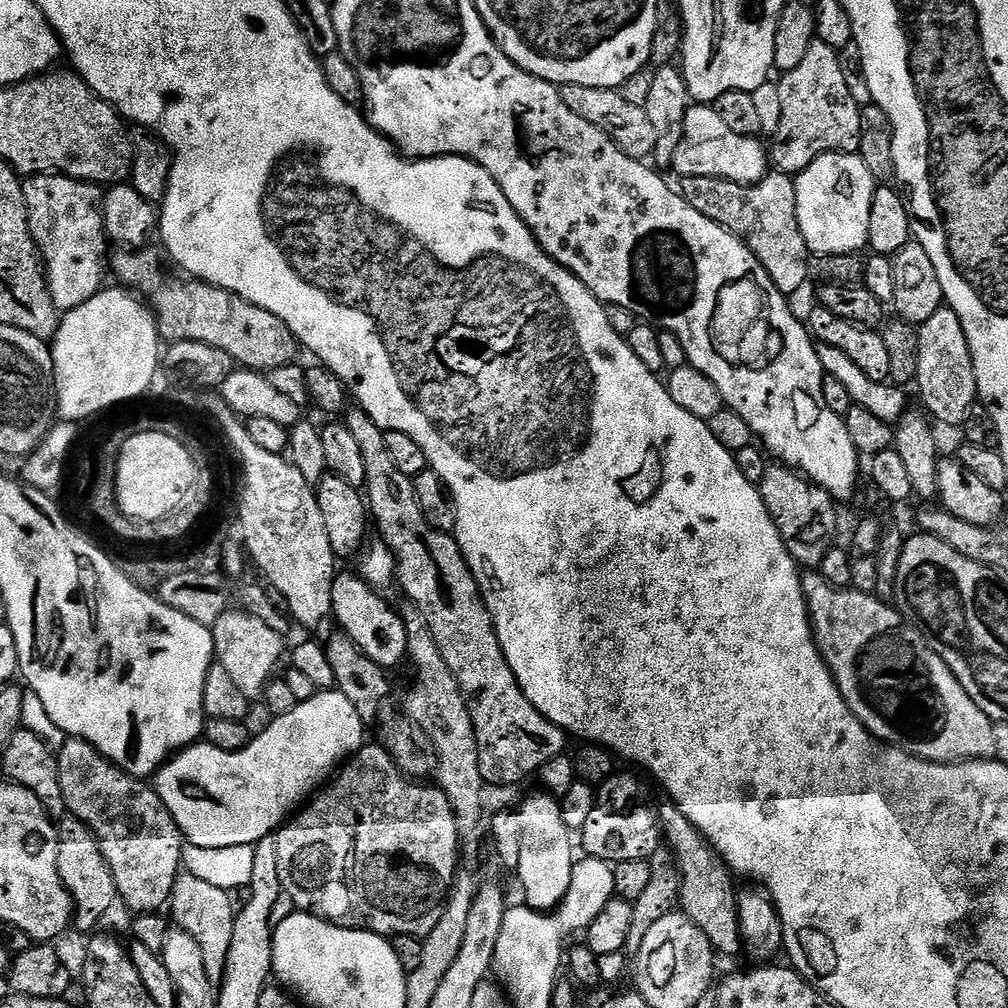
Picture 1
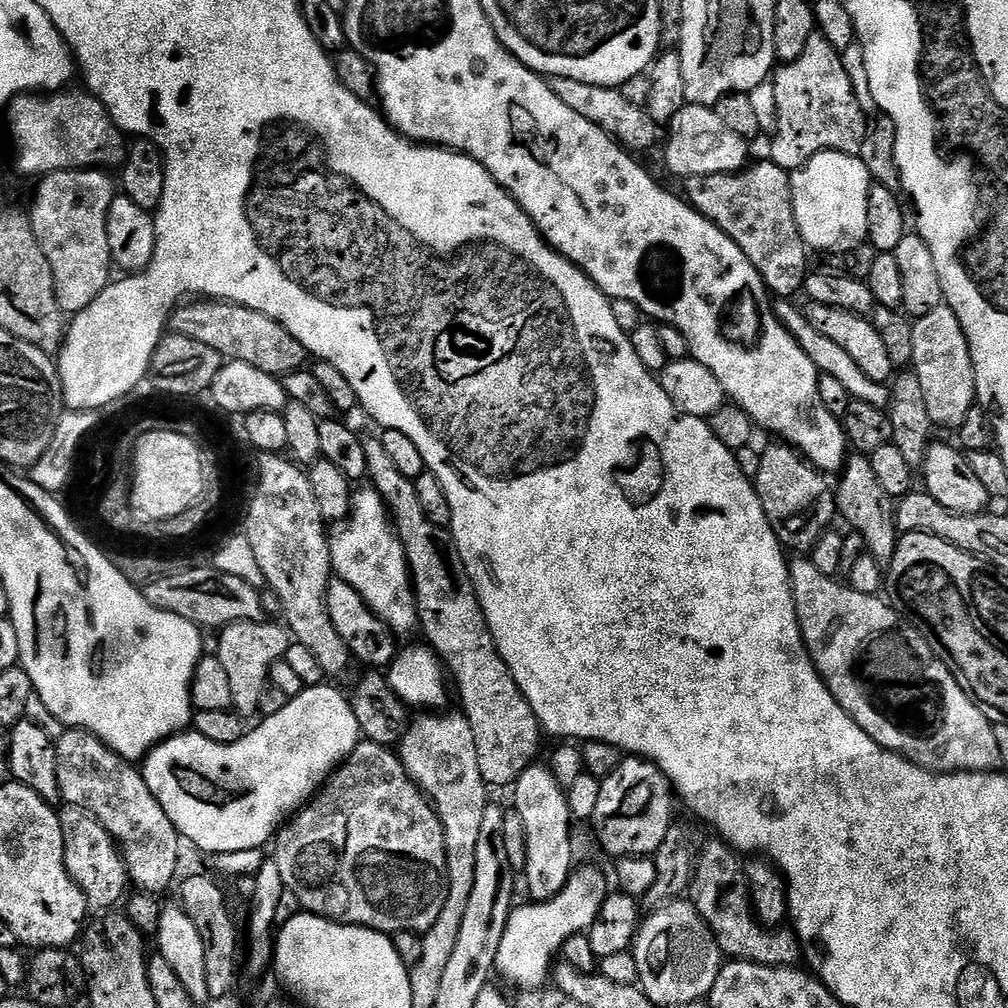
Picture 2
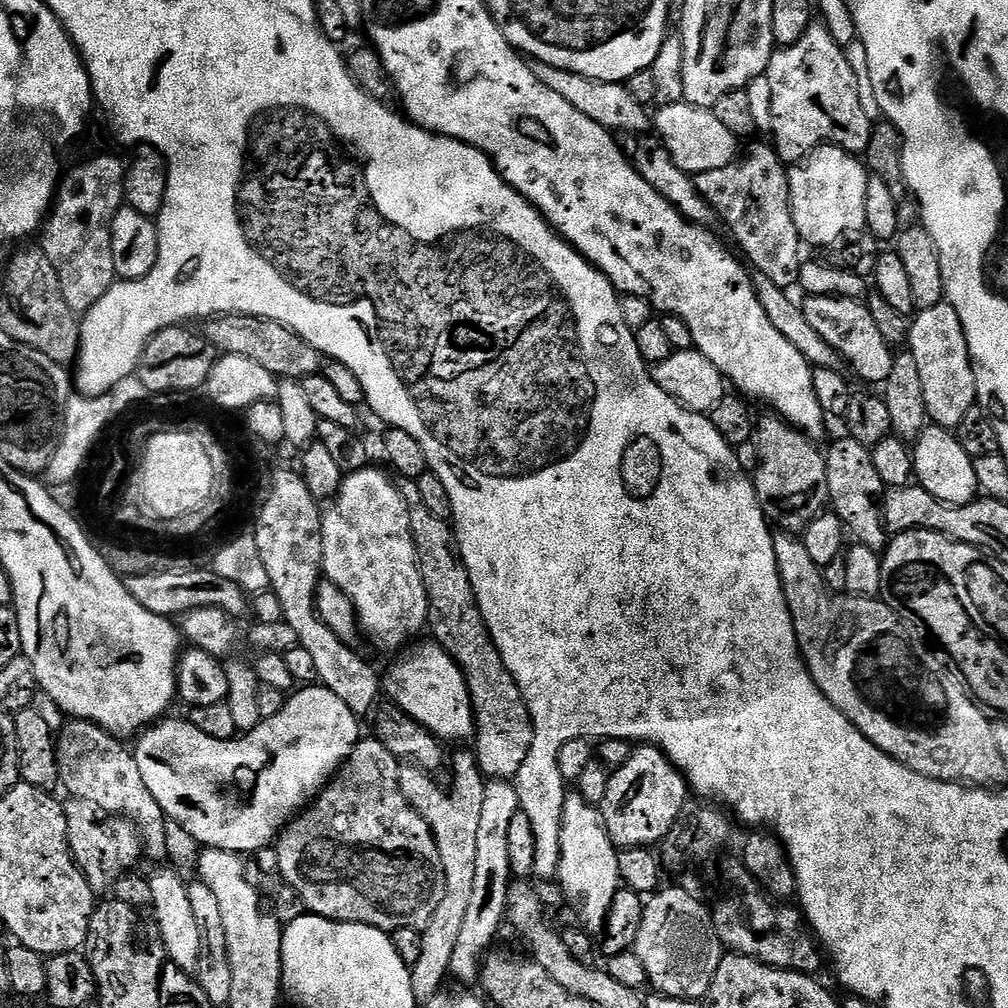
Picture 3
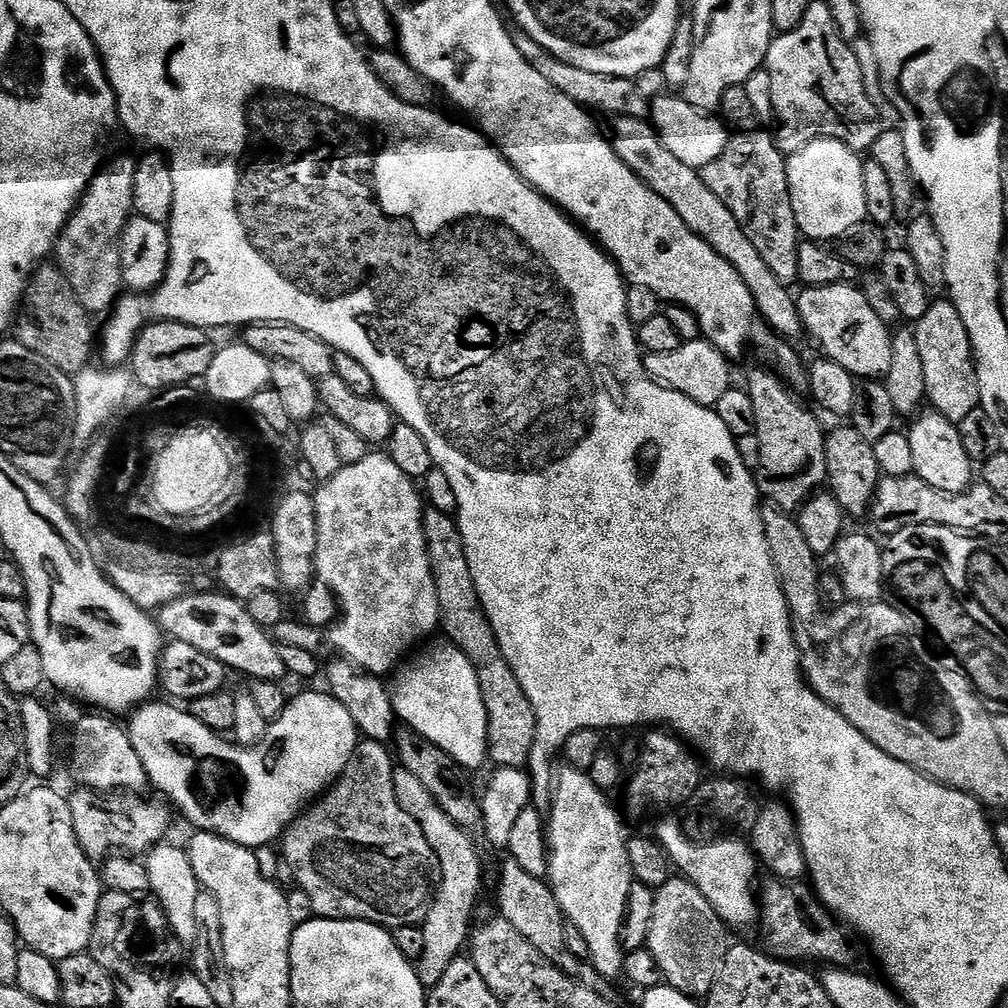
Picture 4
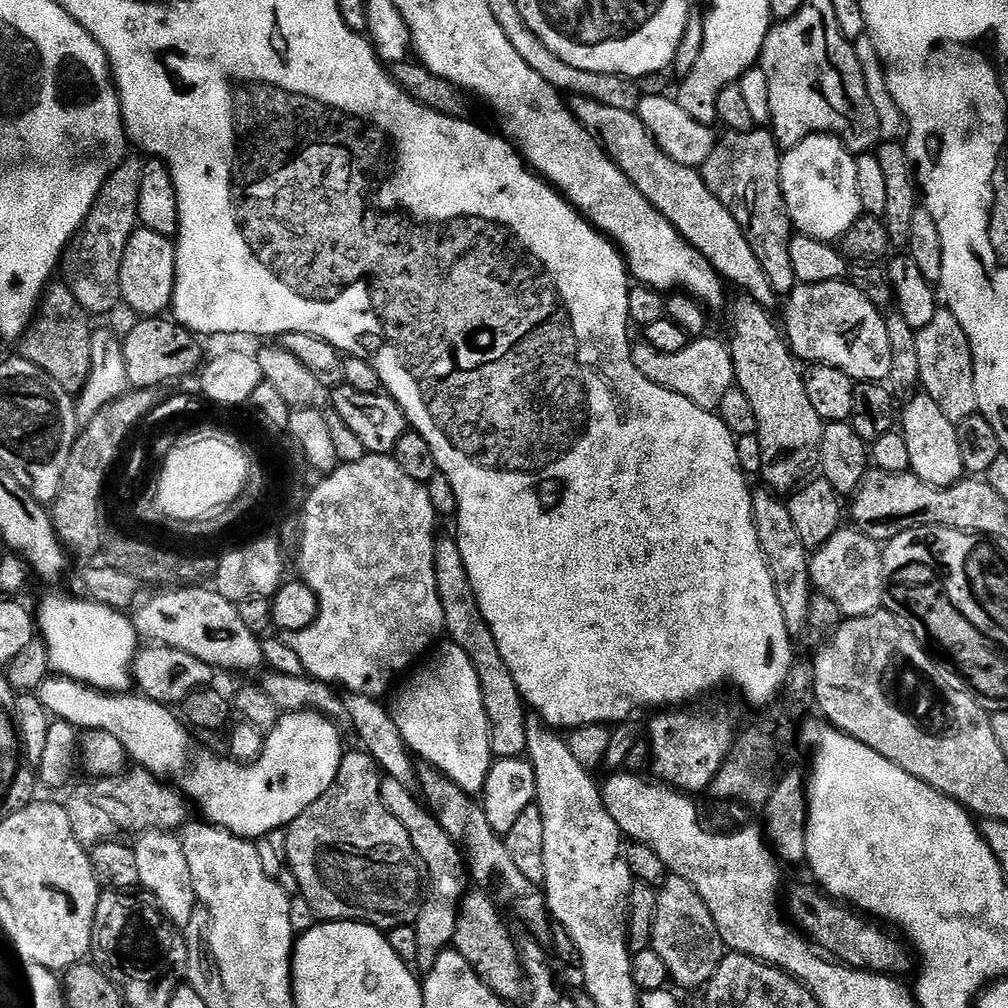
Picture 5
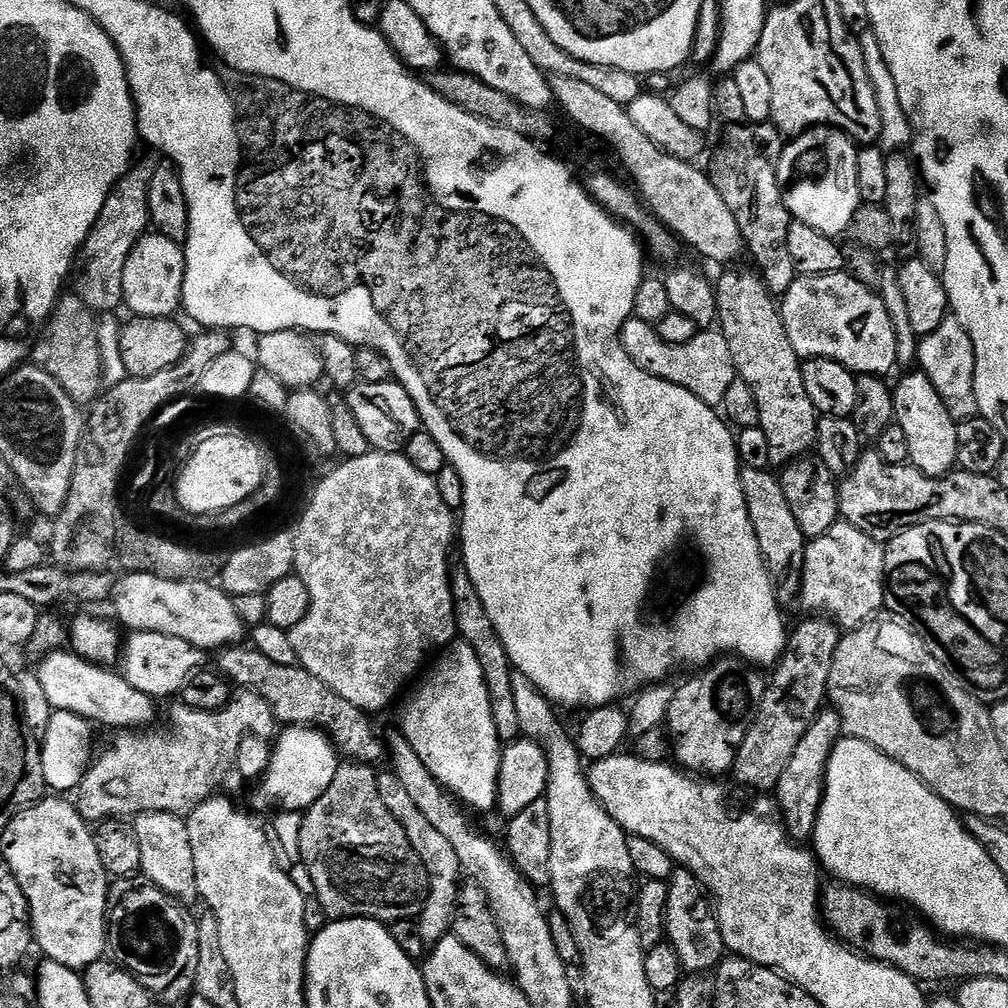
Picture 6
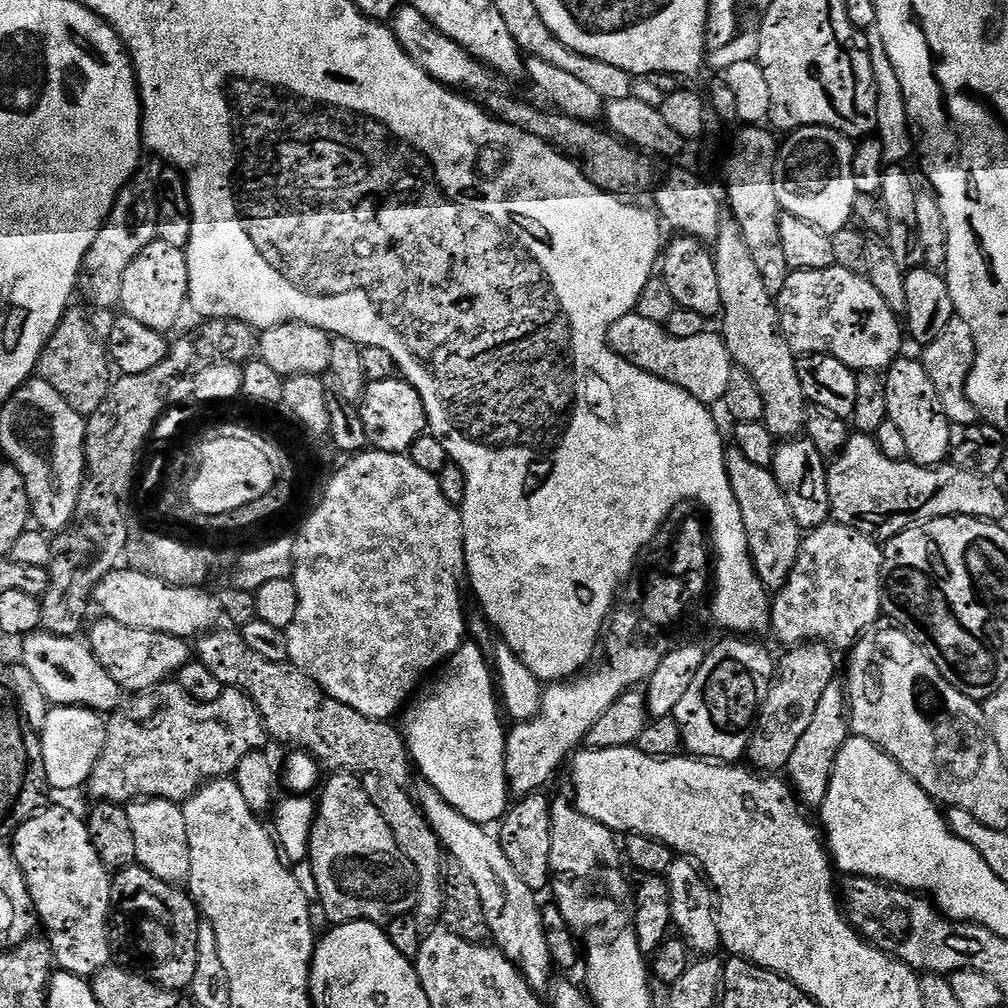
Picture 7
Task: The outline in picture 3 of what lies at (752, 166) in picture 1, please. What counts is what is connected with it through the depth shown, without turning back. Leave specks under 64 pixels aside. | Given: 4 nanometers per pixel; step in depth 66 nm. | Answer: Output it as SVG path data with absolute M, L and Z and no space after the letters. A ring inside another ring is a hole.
M687 102L657 107L655 111L654 132L656 128L657 134L660 135L659 143L683 172L695 174L706 170L718 170L736 159L738 138L725 121L723 124L715 116L715 111L696 108Z

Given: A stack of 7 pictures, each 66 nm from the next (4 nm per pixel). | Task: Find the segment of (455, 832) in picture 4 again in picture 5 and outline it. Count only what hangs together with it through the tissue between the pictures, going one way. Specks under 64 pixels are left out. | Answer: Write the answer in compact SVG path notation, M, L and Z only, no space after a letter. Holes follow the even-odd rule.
M384 778L380 781L380 793L384 799L384 805L388 807L388 812L394 814L394 818L398 818L406 826L416 847L416 852L421 861L426 862L427 871L428 868L432 871L430 895L424 901L422 914L416 919L414 927L418 934L421 957L435 958L452 944L454 932L458 930L460 904L466 895L466 889L469 887L469 885L467 886L468 880L464 877L466 860L462 855L461 845L444 829L444 825L440 823L439 819L421 803L418 796L418 801L416 801L414 794L416 792L412 788L402 786L402 782L397 780Z

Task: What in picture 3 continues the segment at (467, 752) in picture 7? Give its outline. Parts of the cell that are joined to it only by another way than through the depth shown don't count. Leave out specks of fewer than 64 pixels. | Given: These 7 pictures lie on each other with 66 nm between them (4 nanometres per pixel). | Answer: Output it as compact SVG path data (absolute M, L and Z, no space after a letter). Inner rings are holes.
M434 638L417 639L399 653L400 656L382 676L382 692L391 703L416 720L441 741L473 739L476 718L472 715L472 699L468 683L456 659Z

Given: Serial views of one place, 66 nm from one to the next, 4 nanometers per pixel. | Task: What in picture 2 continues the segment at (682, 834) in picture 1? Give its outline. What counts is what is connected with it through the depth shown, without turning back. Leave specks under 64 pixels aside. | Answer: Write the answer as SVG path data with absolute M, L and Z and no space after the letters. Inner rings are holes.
M712 838L696 857L696 870L690 885L690 899L694 910L710 926L721 953L734 960L745 960L771 968L791 968L802 960L800 940L788 926L765 930L748 899L746 864L735 848L719 838Z

